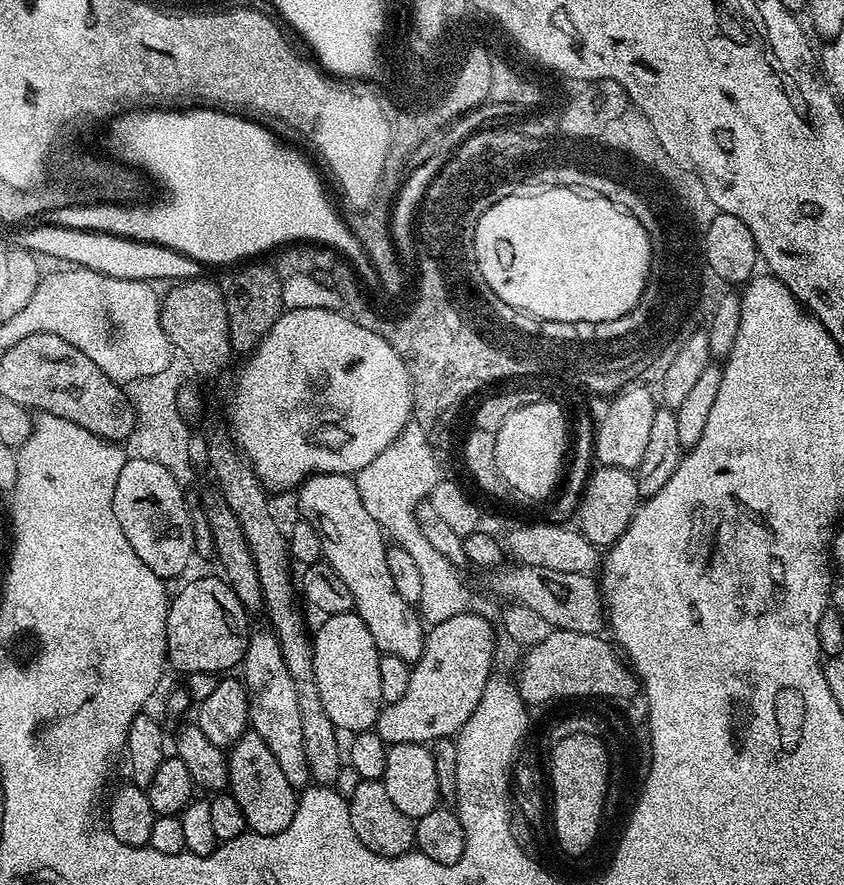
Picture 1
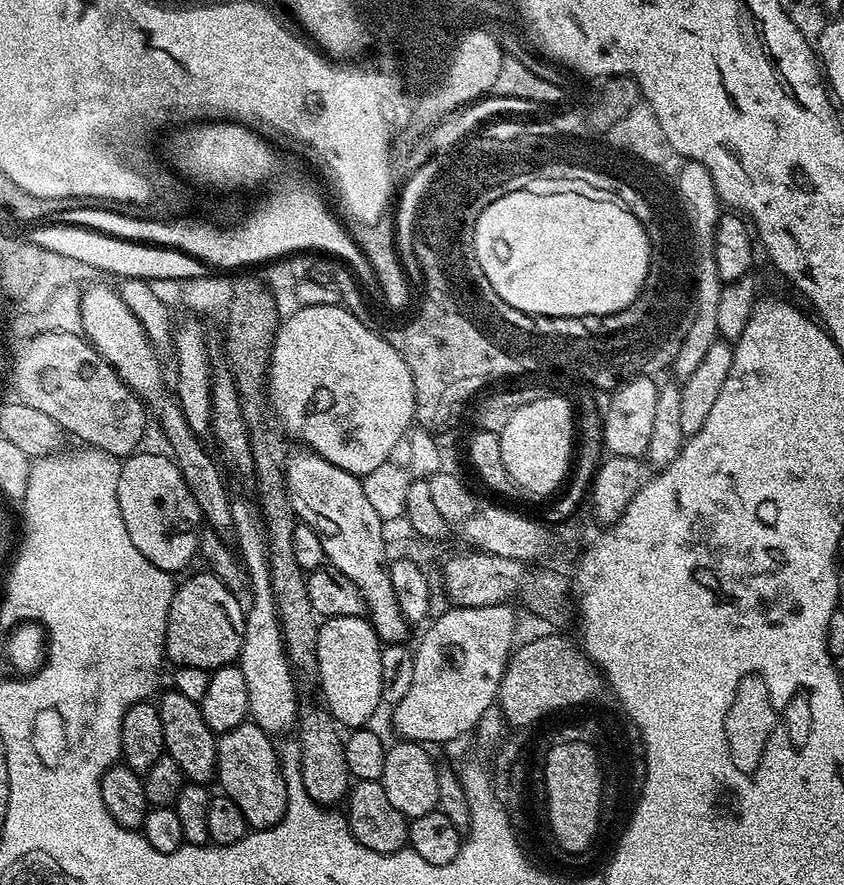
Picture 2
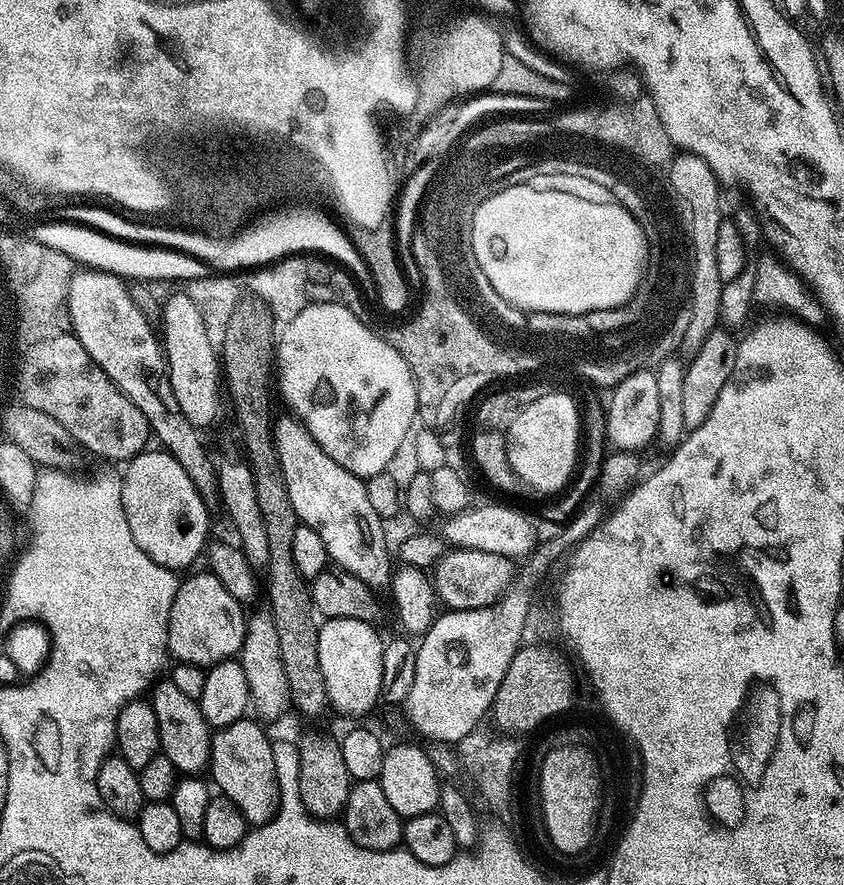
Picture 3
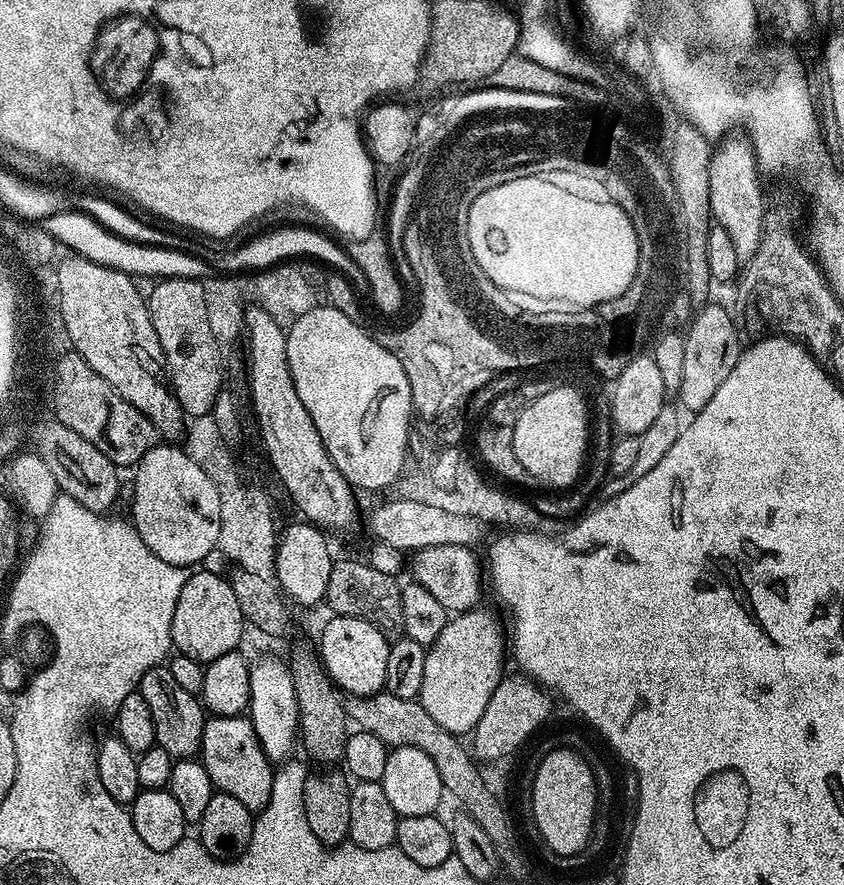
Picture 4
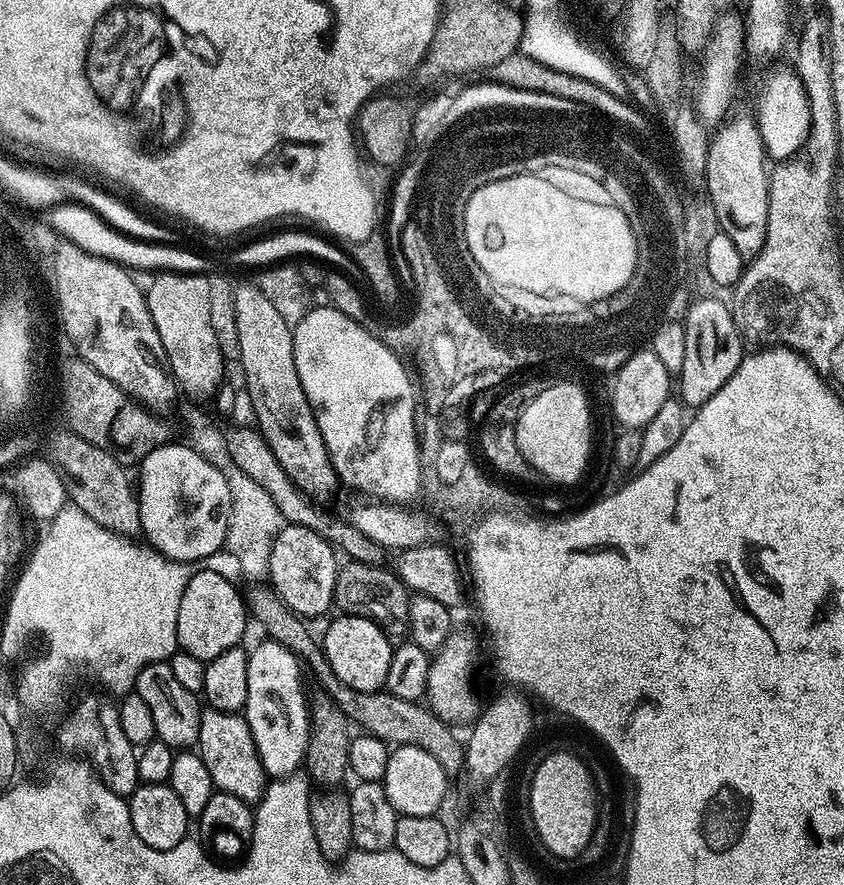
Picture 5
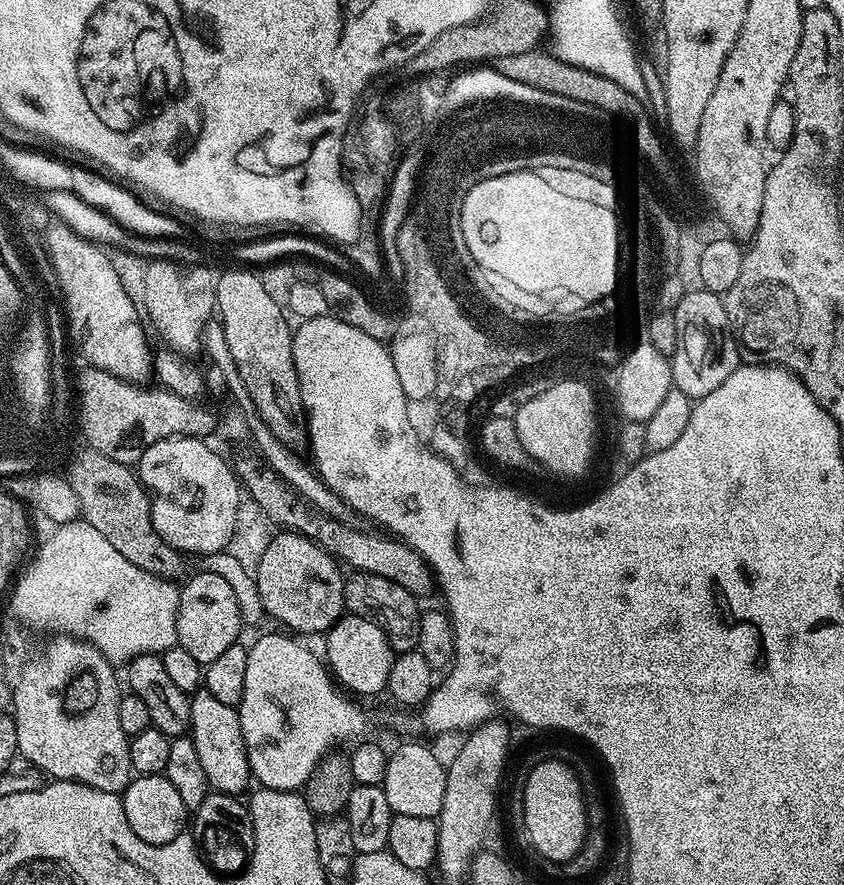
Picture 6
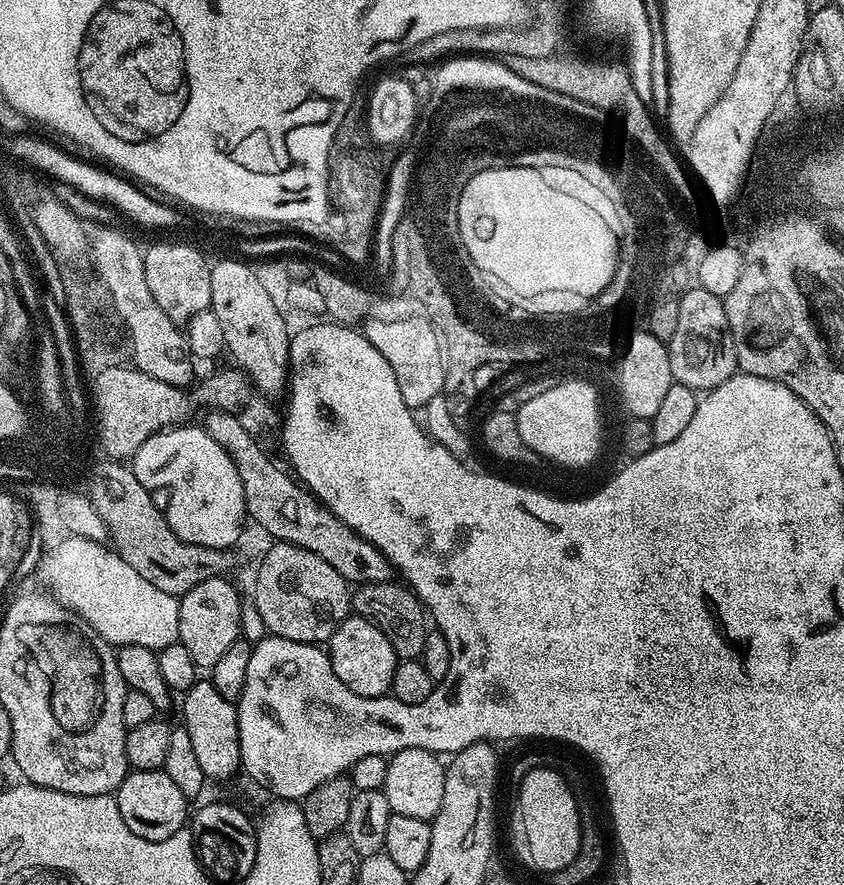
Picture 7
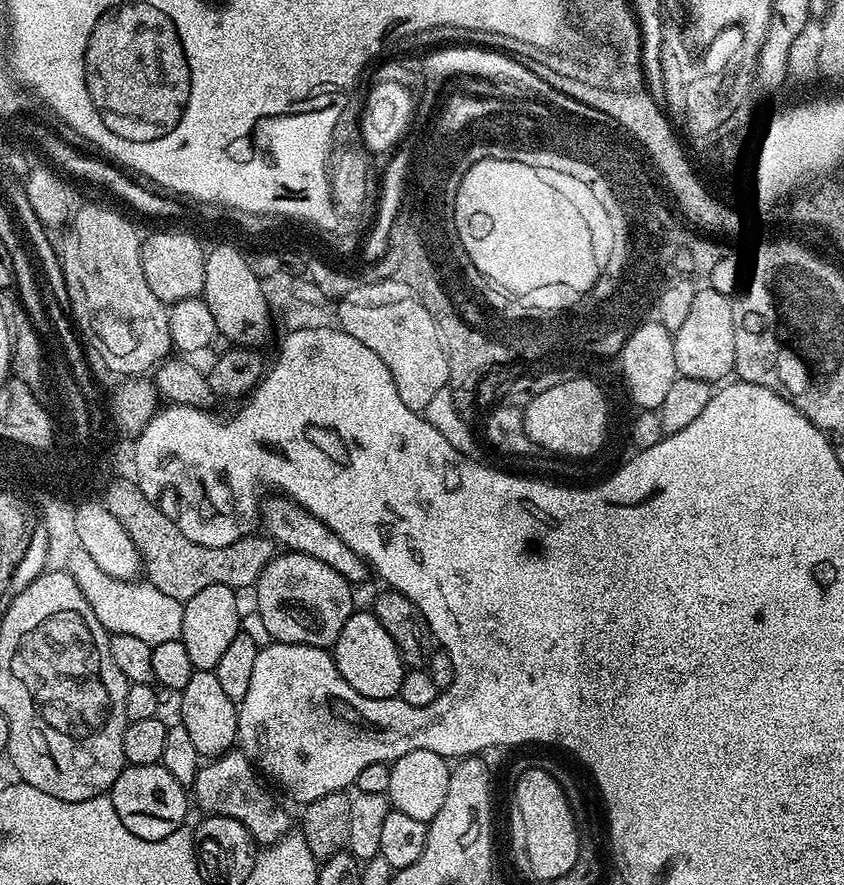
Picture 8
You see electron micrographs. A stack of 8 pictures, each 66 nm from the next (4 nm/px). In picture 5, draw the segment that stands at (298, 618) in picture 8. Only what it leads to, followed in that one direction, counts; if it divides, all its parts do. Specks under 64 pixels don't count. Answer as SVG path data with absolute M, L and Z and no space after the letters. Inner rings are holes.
M285 523L270 547L267 583L278 599L301 618L320 616L336 599L338 552L302 525ZM270 582L270 583L269 583Z

